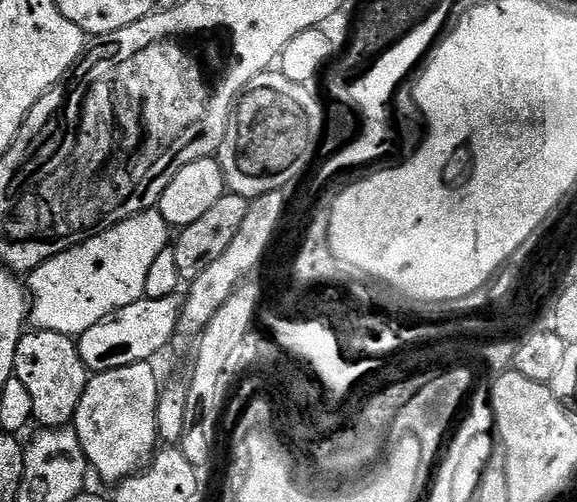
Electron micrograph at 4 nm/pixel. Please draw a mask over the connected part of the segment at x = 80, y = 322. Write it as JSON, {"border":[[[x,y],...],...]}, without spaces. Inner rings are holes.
{"border":[[[156,209],[144,211],[43,261],[43,265],[39,265],[27,275],[27,295],[31,300],[27,316],[28,326],[39,331],[78,337],[109,314],[144,299],[147,273],[150,271],[155,257],[159,257],[159,253],[163,253],[163,249],[170,246],[171,235],[169,239],[169,234],[171,234],[169,222],[161,216],[160,211]]]}

